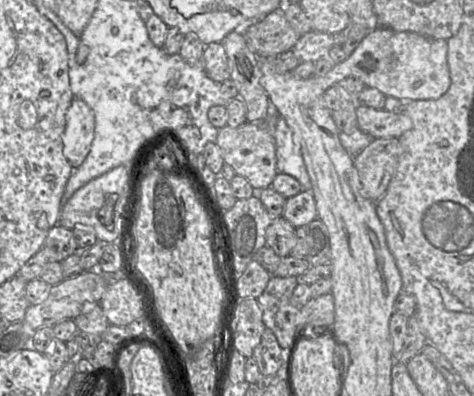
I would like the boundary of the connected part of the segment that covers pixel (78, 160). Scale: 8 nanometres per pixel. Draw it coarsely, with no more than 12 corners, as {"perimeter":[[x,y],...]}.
{"perimeter":[[74,98],[66,113],[63,155],[77,168],[94,139],[91,108]]}

